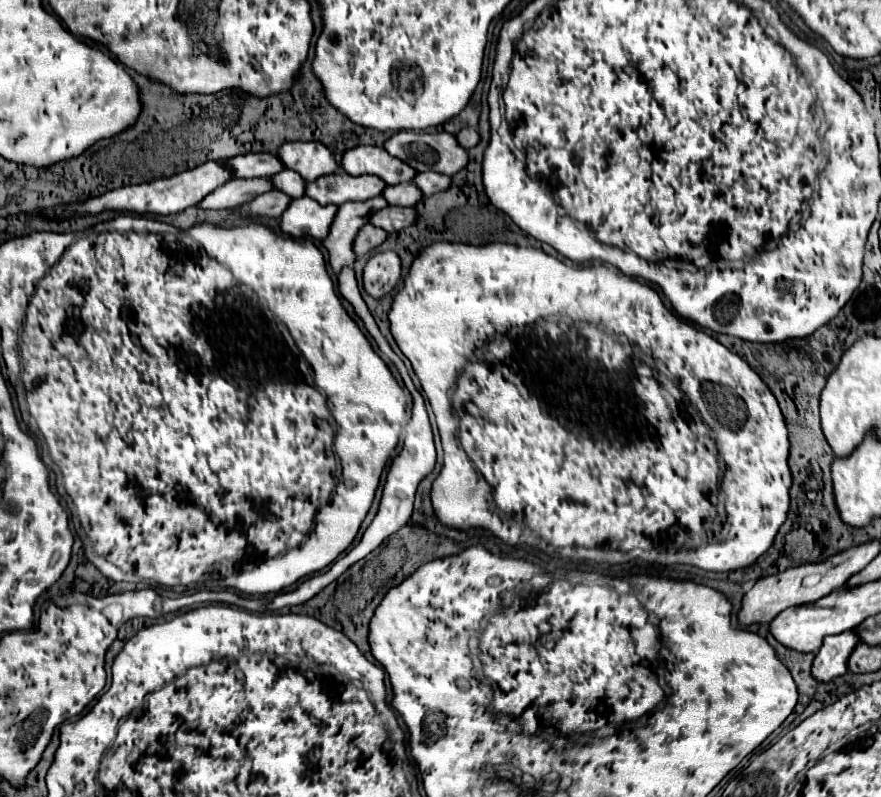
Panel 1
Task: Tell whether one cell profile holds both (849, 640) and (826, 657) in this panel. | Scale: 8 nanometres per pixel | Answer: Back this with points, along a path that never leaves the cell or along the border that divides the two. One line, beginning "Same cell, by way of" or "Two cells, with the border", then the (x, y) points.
Same cell, by way of (836, 659), (828, 665)

